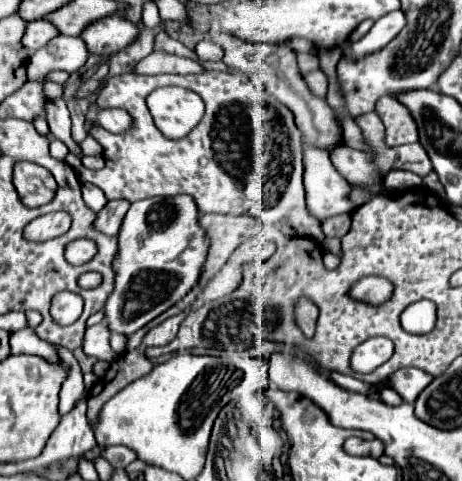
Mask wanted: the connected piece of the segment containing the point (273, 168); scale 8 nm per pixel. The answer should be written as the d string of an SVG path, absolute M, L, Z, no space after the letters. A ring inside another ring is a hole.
M203 72L203 74L189 74L189 76L179 76L179 74L157 74L157 76L121 74L121 76L117 76L117 78L109 78L109 80L103 84L103 88L99 90L97 106L99 106L99 108L125 108L125 110L133 116L133 126L131 126L127 132L123 132L123 134L97 132L97 130L101 130L101 128L95 128L95 134L91 134L91 136L103 146L105 168L103 168L103 170L93 171L85 168L82 164L78 164L76 169L79 174L79 179L81 182L99 186L99 188L105 192L105 196L107 196L109 200L113 200L113 198L125 198L125 200L129 200L129 202L135 202L135 200L153 198L153 196L189 194L189 196L195 198L195 202L197 202L197 206L199 206L201 212L221 212L221 214L237 214L237 216L245 214L245 216L255 216L255 218L259 218L261 222L271 222L271 224L275 224L275 222L279 222L281 218L285 218L285 210L297 210L297 206L305 206L305 190L303 190L301 132L299 132L299 128L297 128L295 122L293 122L293 112L283 104L283 118L277 118L277 120L275 120L275 116L273 116L271 110L269 110L269 104L281 104L281 102L277 102L273 96L269 96L261 84L255 86L247 76L241 76L241 74L235 74L235 72ZM161 86L181 86L181 88L189 88L189 90L197 92L197 94L203 98L203 102L205 102L205 116L201 118L201 122L199 122L185 138L179 138L179 140L165 138L165 136L157 130L157 126L155 126L155 122L153 122L153 118L151 118L151 114L149 114L149 110L147 110L145 98L149 96L149 92L153 92L155 88L161 88Z

